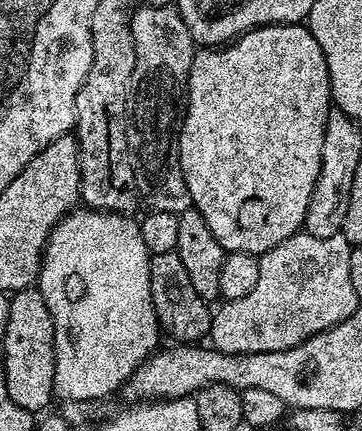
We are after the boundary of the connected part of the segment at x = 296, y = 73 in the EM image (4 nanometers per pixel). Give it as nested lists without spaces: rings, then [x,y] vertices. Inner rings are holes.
[[[272,23],[268,27],[255,27],[253,31],[245,31],[227,45],[197,50],[190,65],[184,124],[180,126],[180,164],[182,177],[186,177],[186,189],[190,189],[192,207],[202,213],[202,217],[206,217],[210,233],[218,237],[225,252],[241,251],[259,257],[303,228],[306,209],[310,205],[310,197],[314,193],[322,165],[322,141],[326,137],[328,112],[333,107],[330,69],[326,65],[322,45],[318,45],[318,41],[314,41],[314,33],[300,23]]]

